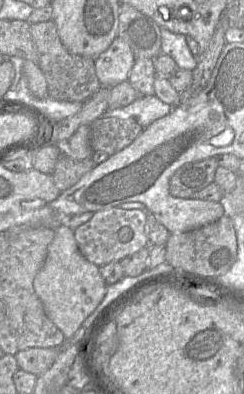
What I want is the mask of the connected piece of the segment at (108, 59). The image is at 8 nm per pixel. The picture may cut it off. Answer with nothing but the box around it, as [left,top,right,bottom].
[94,36,135,88]

